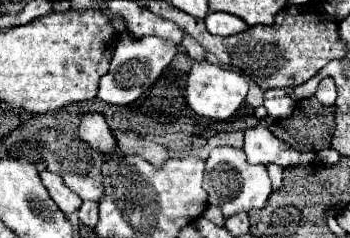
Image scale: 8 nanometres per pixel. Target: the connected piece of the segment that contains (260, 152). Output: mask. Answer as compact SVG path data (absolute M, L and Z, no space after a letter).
M261 119L255 127L245 131L245 145L243 151L247 153L249 163L277 163L281 167L289 167L289 165L309 165L313 163L315 155L313 153L301 153L291 149L287 143L283 143L281 139L277 139L269 125L273 119Z

